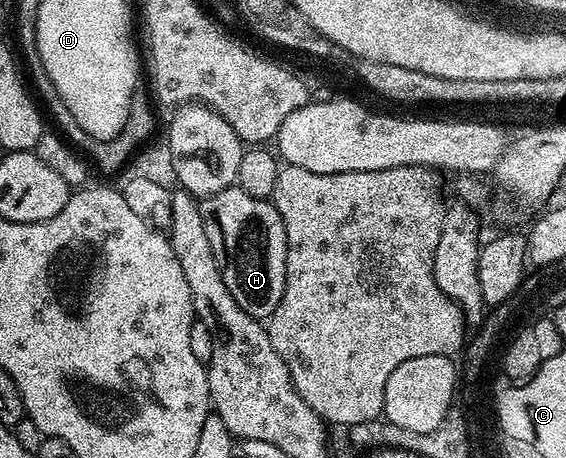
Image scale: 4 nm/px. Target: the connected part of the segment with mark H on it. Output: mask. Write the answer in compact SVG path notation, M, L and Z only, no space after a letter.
M236 187L204 198L200 206L203 228L207 231L207 239L211 239L211 251L215 251L215 259L219 263L223 283L227 283L227 291L235 295L235 303L239 303L239 307L243 307L247 315L267 319L273 314L275 307L279 307L279 299L283 299L287 271L287 235L279 211L273 206L272 200L255 199L255 195L247 195L247 191Z

